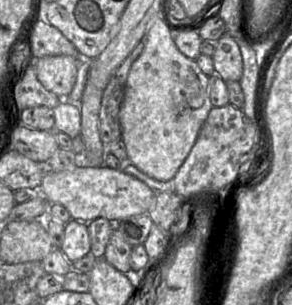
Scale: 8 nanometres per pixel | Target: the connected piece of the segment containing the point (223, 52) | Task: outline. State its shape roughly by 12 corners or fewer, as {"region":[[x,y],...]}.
{"region":[[226,32],[212,56],[215,73],[226,81],[240,81],[242,56]]}

